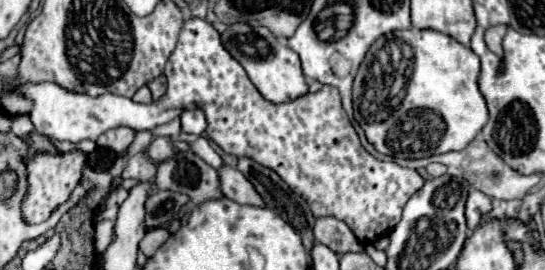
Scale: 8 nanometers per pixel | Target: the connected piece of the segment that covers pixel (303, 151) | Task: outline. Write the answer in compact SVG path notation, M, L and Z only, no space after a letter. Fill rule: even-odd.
M189 18L183 24L179 42L167 60L165 76L167 76L167 94L147 106L137 106L137 102L133 102L131 98L123 98L115 94L103 94L97 98L91 98L87 94L73 94L69 90L61 90L61 86L51 82L25 84L21 86L21 92L33 100L33 110L29 118L37 128L35 132L59 142L97 140L103 132L119 126L131 128L133 132L153 130L155 126L177 118L183 110L201 108L207 118L207 136L215 144L219 144L225 152L237 158L245 156L259 162L265 168L275 170L293 192L301 194L301 198L309 204L315 218L333 216L337 220L343 220L363 246L373 244L377 238L389 234L393 226L397 226L397 222L401 220L401 212L407 200L423 186L423 178L415 170L403 168L395 162L377 160L361 146L359 136L341 106L341 96L335 86L323 86L315 94L303 94L283 104L273 104L265 100L261 92L253 86L249 76L245 74L243 66L221 46L219 32L201 18Z

